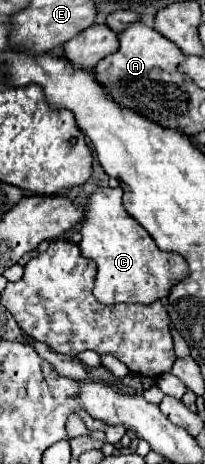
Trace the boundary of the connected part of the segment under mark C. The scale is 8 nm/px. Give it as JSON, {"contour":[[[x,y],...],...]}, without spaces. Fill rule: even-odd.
{"contour":[[[120,186],[96,188],[88,196],[84,202],[80,234],[80,254],[94,260],[98,266],[94,296],[102,304],[150,304],[154,300],[166,298],[170,288],[186,276],[186,260],[180,254],[162,252],[154,244],[152,236],[124,210]]]}

